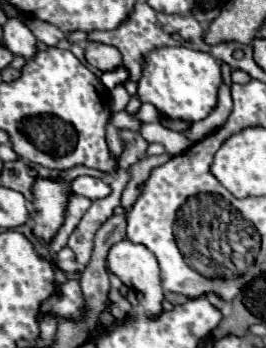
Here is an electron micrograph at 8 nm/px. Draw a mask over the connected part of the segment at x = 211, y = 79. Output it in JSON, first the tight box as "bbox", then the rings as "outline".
{"bbox":[139,46,221,122],"outline":[[[185,46],[153,50],[145,62],[139,80],[141,102],[151,102],[167,118],[197,122],[207,118],[217,106],[217,90],[221,86],[221,68],[211,54],[197,52]]]}

